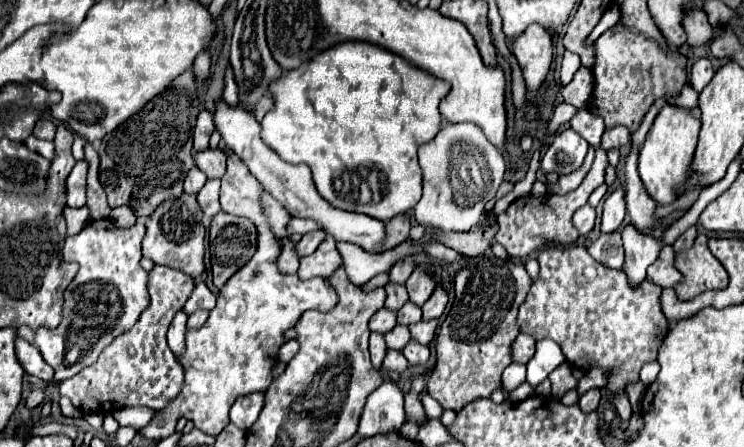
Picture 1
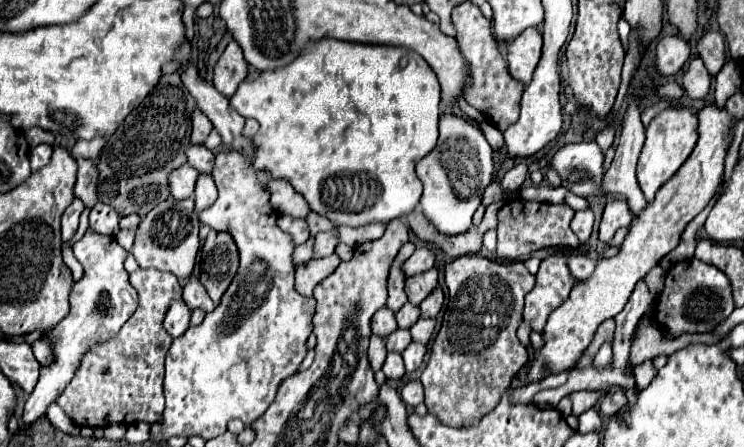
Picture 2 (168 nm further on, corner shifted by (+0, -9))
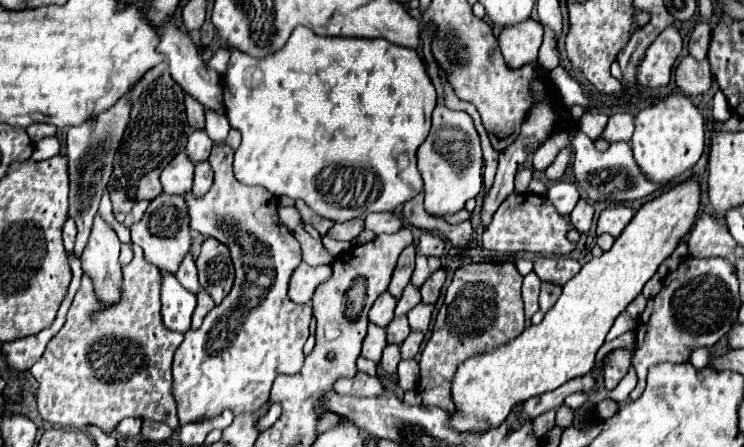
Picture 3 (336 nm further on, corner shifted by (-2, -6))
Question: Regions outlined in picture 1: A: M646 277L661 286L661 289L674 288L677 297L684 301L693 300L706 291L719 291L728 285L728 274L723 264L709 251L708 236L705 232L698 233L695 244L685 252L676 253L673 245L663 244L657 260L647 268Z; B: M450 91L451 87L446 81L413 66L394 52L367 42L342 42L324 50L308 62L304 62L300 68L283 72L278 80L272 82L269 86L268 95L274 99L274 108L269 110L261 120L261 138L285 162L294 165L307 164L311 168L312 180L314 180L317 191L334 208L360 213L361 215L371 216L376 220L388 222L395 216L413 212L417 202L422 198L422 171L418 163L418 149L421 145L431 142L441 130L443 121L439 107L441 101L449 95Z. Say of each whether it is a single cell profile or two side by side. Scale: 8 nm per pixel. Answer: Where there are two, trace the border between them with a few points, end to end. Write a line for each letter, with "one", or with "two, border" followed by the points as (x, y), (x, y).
A: two, border (676, 253), (674, 264), (683, 278), (673, 287)
B: one

